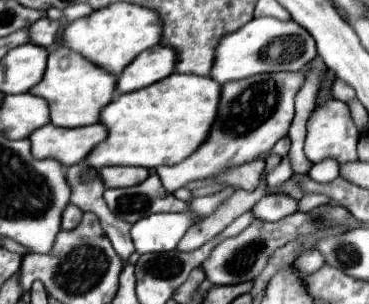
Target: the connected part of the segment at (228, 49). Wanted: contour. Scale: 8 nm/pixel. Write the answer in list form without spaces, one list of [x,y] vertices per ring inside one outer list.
[[[257,17],[249,21],[239,31],[223,37],[219,41],[215,63],[211,69],[211,79],[217,83],[237,81],[259,73],[273,73],[273,71],[301,71],[309,61],[313,61],[317,55],[315,39],[309,35],[307,29],[303,29],[293,19],[279,21],[273,17]]]

